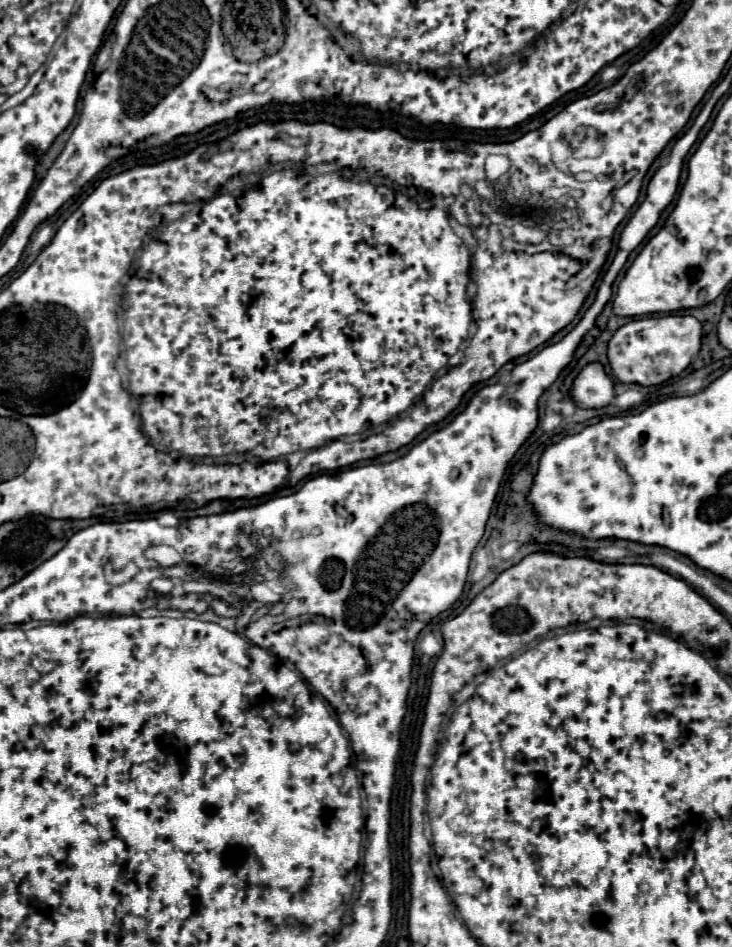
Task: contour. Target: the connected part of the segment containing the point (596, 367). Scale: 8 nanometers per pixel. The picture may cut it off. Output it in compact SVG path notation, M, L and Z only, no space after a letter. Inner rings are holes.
M590 363L576 377L572 387L572 397L576 403L584 407L598 409L598 407L606 407L612 401L614 397L612 387L614 383L606 375L604 367L600 363Z

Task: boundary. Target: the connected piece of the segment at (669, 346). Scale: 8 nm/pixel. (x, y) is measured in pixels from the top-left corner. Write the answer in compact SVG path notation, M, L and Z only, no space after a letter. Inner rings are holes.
M666 315L634 319L620 327L608 341L608 363L620 383L638 383L644 387L660 385L680 375L700 349L700 323L690 315Z

